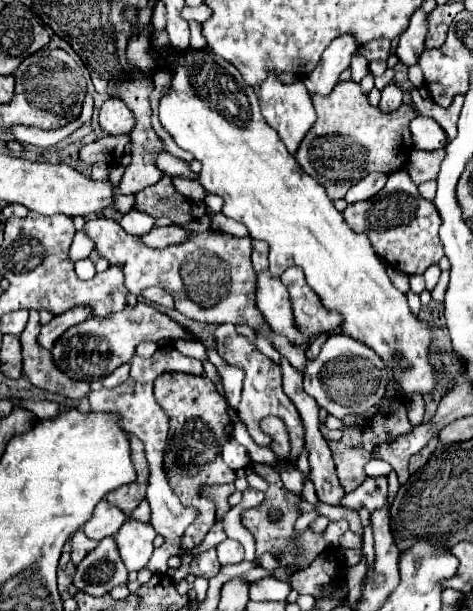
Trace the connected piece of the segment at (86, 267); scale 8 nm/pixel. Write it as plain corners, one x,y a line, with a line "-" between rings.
80,260
80,262
76,264
76,274
78,274
80,280
90,280
90,278
96,274
94,264
92,264
90,260

